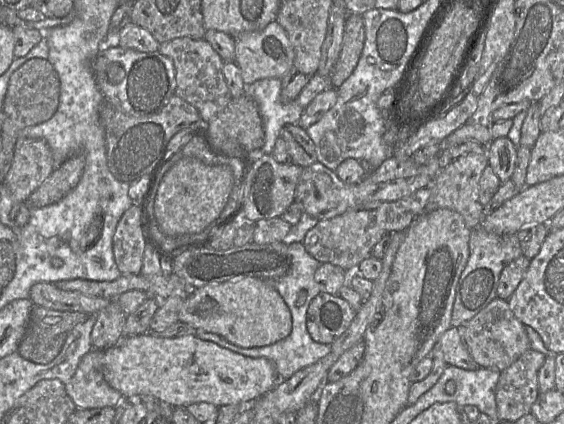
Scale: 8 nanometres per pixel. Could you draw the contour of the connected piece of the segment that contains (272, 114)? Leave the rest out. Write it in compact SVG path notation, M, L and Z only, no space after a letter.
M265 78L245 86L245 94L252 97L259 107L265 130L265 141L262 153L272 154L276 139L280 136L282 127L286 124L297 124L304 108L296 101L283 102L281 100L281 79Z

